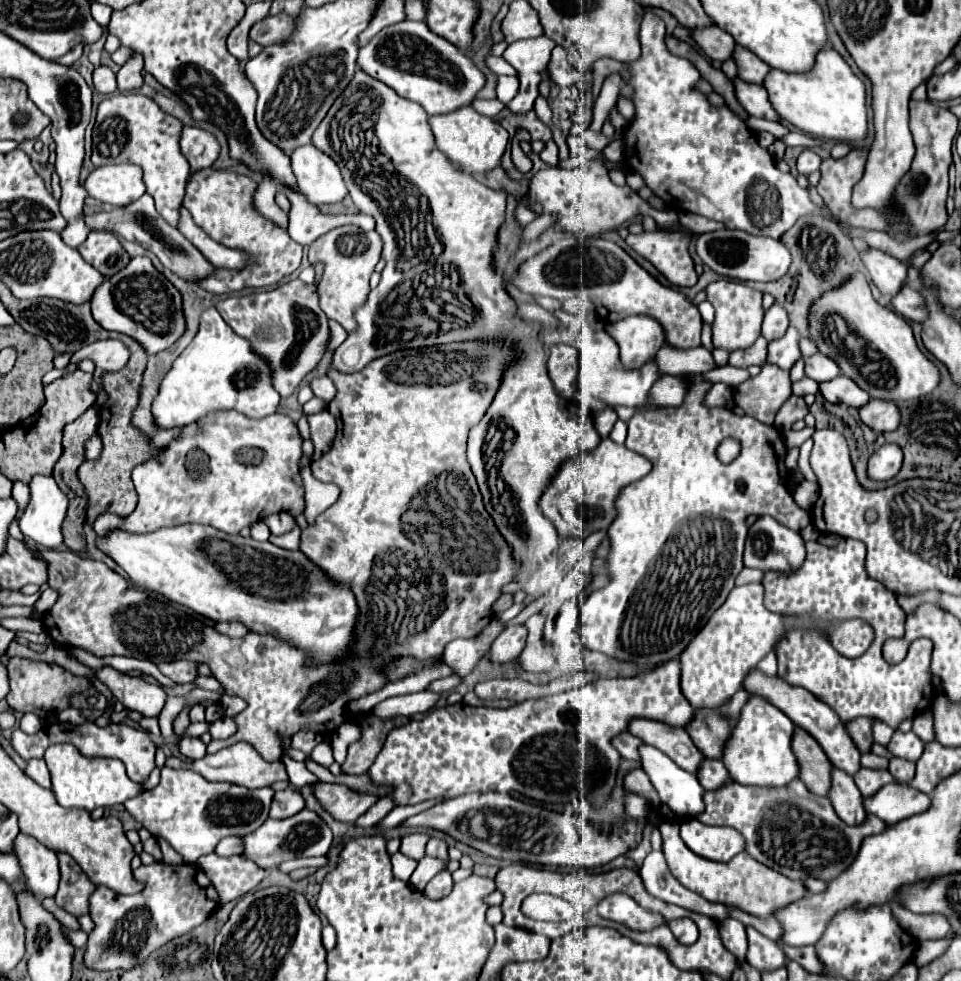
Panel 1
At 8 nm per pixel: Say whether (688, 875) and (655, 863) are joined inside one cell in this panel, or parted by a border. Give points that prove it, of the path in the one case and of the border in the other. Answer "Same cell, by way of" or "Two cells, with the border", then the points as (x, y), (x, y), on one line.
Two cells, with the border (662, 852), (673, 875), (685, 887), (701, 894), (708, 900), (724, 903), (730, 908)

